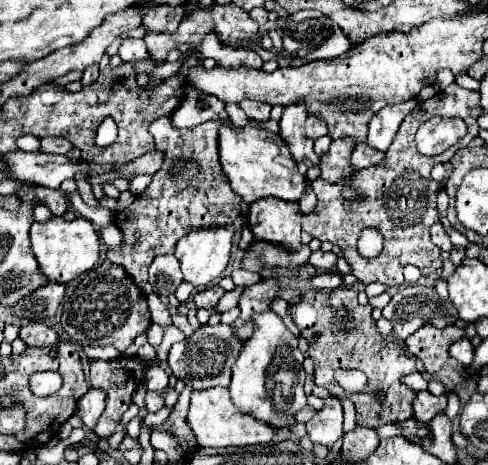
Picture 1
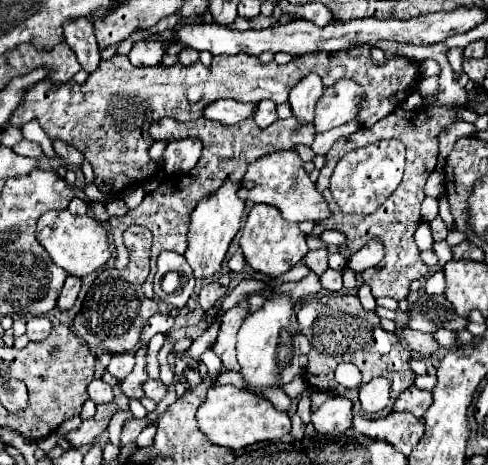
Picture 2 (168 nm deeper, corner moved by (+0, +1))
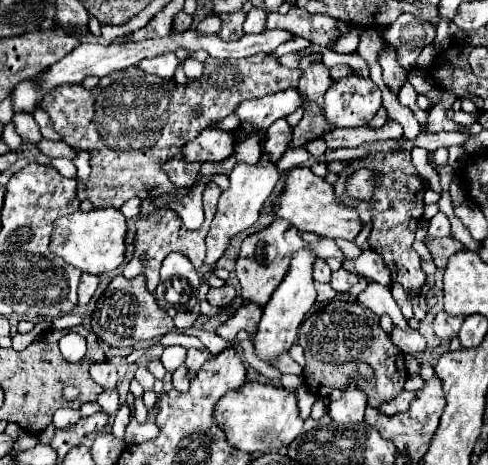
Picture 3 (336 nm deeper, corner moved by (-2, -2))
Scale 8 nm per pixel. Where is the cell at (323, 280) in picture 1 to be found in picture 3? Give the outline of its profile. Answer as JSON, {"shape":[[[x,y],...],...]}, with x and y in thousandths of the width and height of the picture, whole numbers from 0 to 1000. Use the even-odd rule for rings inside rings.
{"shape":[[[703,574],[678,591],[678,617],[682,617],[686,626],[699,626],[699,630],[715,626],[715,622],[719,622],[727,609],[736,609],[736,604],[740,604],[740,591],[719,587],[719,583],[703,578]]]}

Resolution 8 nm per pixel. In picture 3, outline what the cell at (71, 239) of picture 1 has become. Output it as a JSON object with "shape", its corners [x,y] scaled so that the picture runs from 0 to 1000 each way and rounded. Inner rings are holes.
{"shape":[[[191,449],[182,458],[154,454],[113,475],[105,540],[170,587],[207,591],[215,583],[240,578],[256,561],[256,505],[260,471],[244,449]]]}

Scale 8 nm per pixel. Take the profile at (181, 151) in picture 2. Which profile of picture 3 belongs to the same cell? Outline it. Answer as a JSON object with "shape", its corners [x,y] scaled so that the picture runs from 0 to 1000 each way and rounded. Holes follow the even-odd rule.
{"shape":[[[432,273],[432,277],[416,277],[400,303],[383,308],[383,316],[375,316],[375,329],[383,333],[383,342],[391,342],[391,351],[400,346],[445,351],[473,333],[477,308],[482,308],[482,290],[473,282]]]}

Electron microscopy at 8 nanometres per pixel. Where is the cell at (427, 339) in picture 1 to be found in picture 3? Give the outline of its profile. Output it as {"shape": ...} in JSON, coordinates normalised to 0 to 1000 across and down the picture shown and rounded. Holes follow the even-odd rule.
{"shape":[[[805,703],[797,729],[826,755],[826,759],[859,759],[871,751],[871,725],[846,708],[818,708]]]}

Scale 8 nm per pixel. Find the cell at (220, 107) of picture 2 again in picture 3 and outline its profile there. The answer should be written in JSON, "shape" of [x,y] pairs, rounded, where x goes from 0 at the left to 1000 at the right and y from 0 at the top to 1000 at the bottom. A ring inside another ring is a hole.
{"shape":[[[592,187],[584,196],[568,196],[559,204],[543,204],[535,213],[510,213],[510,222],[494,222],[486,230],[486,247],[494,260],[514,256],[535,282],[551,277],[559,260],[588,252],[605,234],[621,230],[625,213],[613,191]]]}

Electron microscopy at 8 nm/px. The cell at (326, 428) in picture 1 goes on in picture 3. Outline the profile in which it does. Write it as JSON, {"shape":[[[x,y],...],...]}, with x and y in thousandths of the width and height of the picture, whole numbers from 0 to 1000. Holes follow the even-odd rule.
{"shape":[[[727,828],[703,841],[695,862],[682,862],[674,875],[674,892],[686,910],[740,910],[752,875],[752,849],[736,841]]]}

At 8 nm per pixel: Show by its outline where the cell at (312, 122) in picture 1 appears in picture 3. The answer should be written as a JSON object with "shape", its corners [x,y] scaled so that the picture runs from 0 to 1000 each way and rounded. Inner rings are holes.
{"shape":[[[715,161],[686,174],[662,213],[670,260],[686,273],[756,269],[781,234],[777,187],[740,161]]]}

